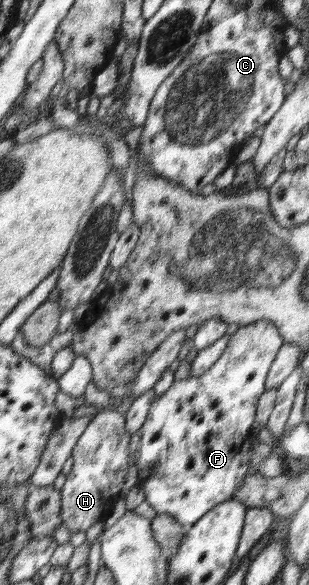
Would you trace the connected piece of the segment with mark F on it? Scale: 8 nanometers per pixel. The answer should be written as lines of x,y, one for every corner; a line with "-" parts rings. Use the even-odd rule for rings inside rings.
259,320
246,326
240,327
235,333
229,336
228,344
224,349
224,354
216,359
216,363
207,371
196,378
188,377
187,379
172,382
172,386
164,392
164,395
156,396
154,403
150,407
146,416
146,421
142,425
142,437
139,444
138,458
138,483
142,486
144,494
146,494
146,502
157,513
164,514
165,512
171,514
187,531
197,520
200,520
208,510
214,509
216,506
226,502
226,500
234,499
236,494
236,487
243,483
242,479
246,475
250,475
248,471
248,455
249,448
252,446
252,437
254,437
252,424
255,419
257,404
261,395
266,391
265,381
270,371
271,365
275,357
278,355
280,347
284,344
282,336
278,332
276,325
267,320

